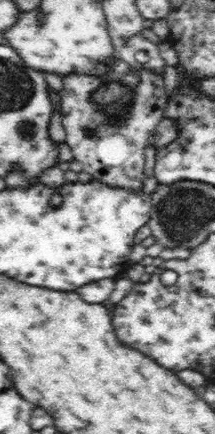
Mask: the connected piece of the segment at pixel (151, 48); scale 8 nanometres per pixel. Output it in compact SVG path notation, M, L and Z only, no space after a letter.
M140 34L127 39L127 41L117 49L117 58L124 60L131 68L148 71L155 71L161 76L166 66L164 58L159 52L159 48L145 39Z

